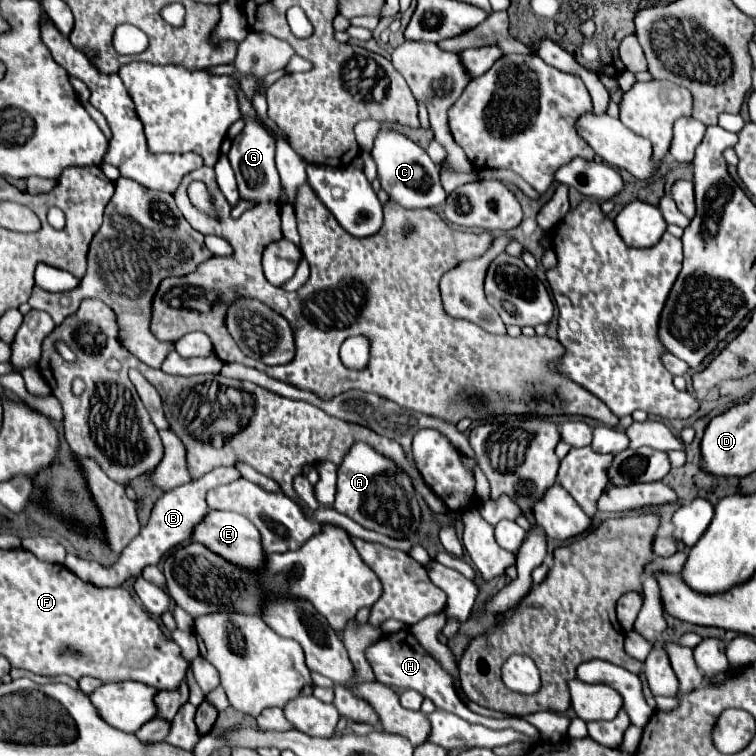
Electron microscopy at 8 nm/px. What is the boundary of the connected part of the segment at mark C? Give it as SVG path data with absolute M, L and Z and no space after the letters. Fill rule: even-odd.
M383 129L375 139L371 157L377 165L377 179L381 181L383 191L405 209L425 209L425 207L431 209L441 205L443 199L447 197L439 179L437 165L429 159L425 149L421 149L409 137L391 129Z

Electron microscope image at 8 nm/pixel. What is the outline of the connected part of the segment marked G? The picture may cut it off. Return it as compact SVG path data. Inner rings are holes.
M245 117L245 127L237 135L237 139L233 139L233 145L231 145L227 157L235 171L241 199L255 201L255 203L279 203L281 181L279 181L277 167L275 167L275 143L273 143L271 135L261 127L261 123Z

